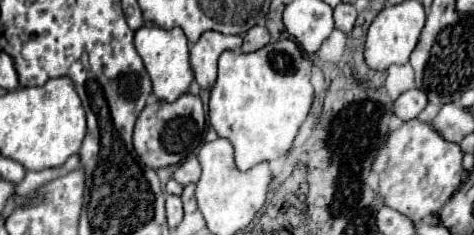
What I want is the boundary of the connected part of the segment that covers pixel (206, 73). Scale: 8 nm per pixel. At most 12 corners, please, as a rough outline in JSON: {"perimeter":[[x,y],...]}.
{"perimeter":[[206,31],[190,47],[190,63],[202,89],[216,81],[222,51],[240,51],[240,35]]}

